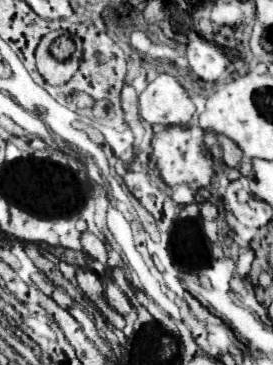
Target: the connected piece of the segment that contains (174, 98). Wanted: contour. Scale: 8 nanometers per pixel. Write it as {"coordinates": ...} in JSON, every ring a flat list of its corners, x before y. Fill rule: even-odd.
{"coordinates":[[159,74,139,96,139,112,149,124,189,124,195,104,177,78]]}

